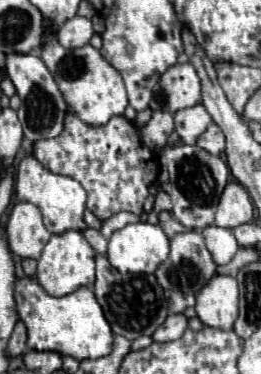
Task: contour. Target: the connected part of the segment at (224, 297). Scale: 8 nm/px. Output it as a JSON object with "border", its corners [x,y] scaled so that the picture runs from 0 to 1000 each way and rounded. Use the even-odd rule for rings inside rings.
{"border":[[[824,730],[816,746],[755,783],[755,810],[747,832],[755,848],[770,853],[778,869],[824,874],[824,880],[893,880],[893,858],[908,853],[908,805],[916,805],[916,778],[908,778],[908,746],[877,735],[839,735]]]}

